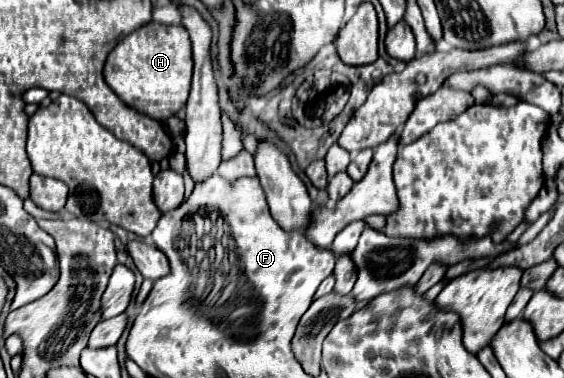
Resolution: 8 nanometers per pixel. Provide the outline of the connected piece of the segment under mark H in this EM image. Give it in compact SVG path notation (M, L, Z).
M156 25L154 37L146 37L146 27L132 31L126 39L120 39L114 51L110 51L104 79L128 107L164 123L186 105L190 93L192 47L188 31L182 25Z

